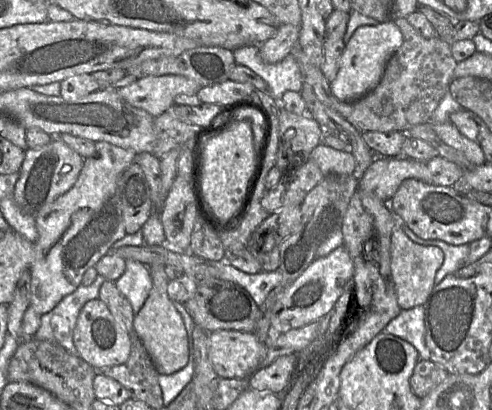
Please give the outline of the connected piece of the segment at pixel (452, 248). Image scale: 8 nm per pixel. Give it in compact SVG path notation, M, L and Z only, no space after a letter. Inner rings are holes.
M404 223L401 227L413 242L424 246L435 246L442 250L444 259L435 275L434 285L439 284L447 275L455 274L461 267L466 265L466 259L469 254L469 244L451 245L439 239L425 240L417 236Z

